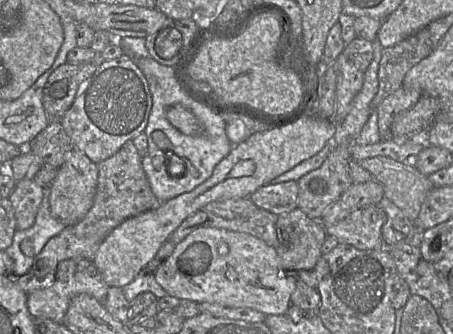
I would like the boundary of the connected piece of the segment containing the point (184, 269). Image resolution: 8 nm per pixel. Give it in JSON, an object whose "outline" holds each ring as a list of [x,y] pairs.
{"outline":[[[199,228],[191,232],[180,243],[174,246],[172,254],[156,269],[153,275],[158,284],[167,292],[168,295],[176,297],[181,301],[194,301],[198,304],[208,302],[231,308],[250,308],[260,311],[266,316],[283,315],[287,313],[287,310],[291,305],[290,298],[296,288],[297,283],[294,278],[287,275],[282,269],[277,251],[274,247],[267,245],[264,241],[253,235],[219,228]]]}

